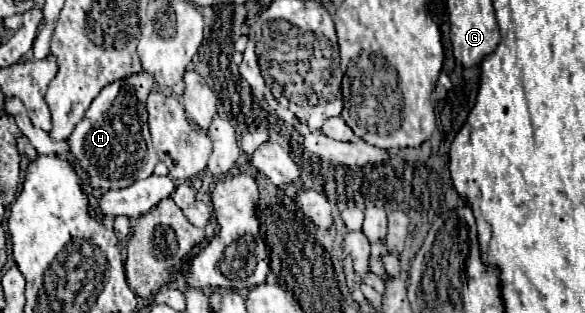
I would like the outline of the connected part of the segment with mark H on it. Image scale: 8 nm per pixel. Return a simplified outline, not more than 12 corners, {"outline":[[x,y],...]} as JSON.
{"outline":[[148,72],[102,88],[68,142],[90,184],[118,190],[158,164]]}

